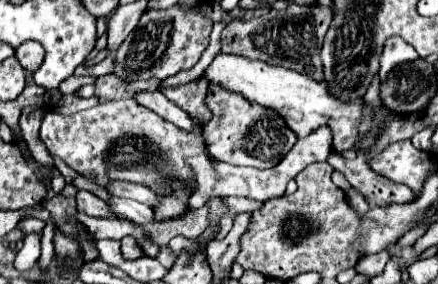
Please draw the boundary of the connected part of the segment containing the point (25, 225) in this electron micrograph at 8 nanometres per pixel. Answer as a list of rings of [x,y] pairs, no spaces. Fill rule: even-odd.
[[[23,218],[19,224],[19,230],[23,232],[23,236],[35,232],[35,234],[43,234],[43,228],[45,228],[45,222],[43,220],[37,220],[37,218]]]

